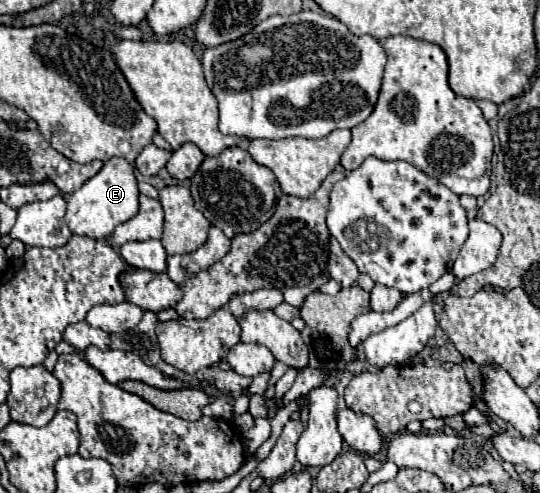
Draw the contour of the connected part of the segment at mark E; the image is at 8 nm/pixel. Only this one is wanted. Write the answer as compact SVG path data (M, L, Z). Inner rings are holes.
M112 157L92 179L88 179L78 191L66 197L66 225L70 227L70 231L74 235L86 235L98 241L106 241L120 223L132 219L138 213L140 199L140 189L134 171L136 169L130 161L122 157Z

